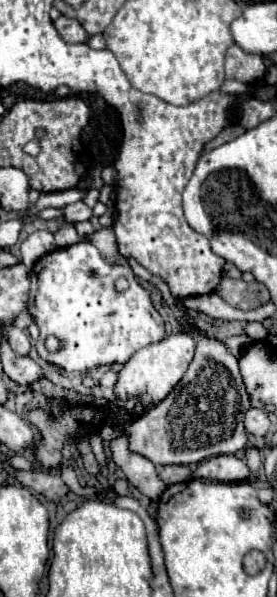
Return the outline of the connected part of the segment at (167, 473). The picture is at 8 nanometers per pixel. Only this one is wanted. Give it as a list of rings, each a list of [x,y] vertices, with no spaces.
[[[165,465],[159,473],[161,481],[165,485],[173,485],[173,483],[181,483],[181,481],[189,481],[193,475],[191,475],[191,469],[187,465]]]

